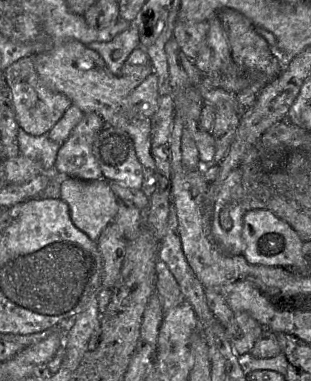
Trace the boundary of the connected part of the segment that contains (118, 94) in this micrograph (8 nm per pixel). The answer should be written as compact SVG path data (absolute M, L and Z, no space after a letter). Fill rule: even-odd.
M68 39L52 49L35 57L36 71L42 82L50 89L67 96L72 104L84 113L98 113L106 126L124 130L131 137L136 155L144 173L144 190L152 194L155 185L156 168L151 154L151 118L128 113L123 101L153 71L150 62L127 76L115 75L102 57L78 40Z

